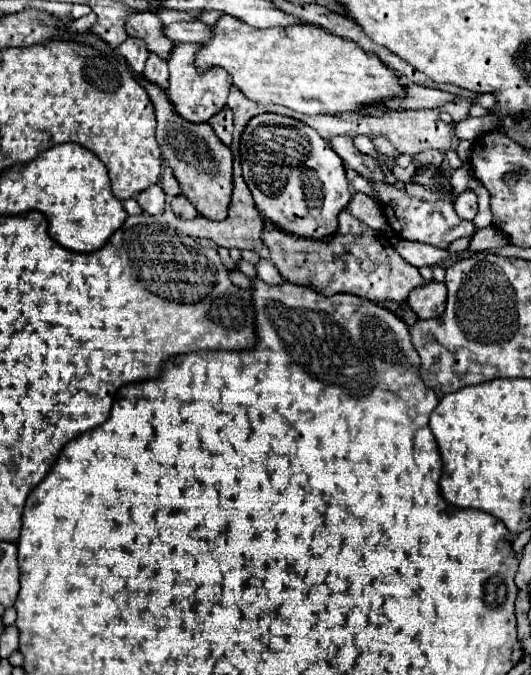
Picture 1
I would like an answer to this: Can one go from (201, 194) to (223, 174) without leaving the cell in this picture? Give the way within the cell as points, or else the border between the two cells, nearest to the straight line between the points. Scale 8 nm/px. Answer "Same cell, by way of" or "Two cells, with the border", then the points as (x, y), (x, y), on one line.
Same cell, by way of (214, 184)

